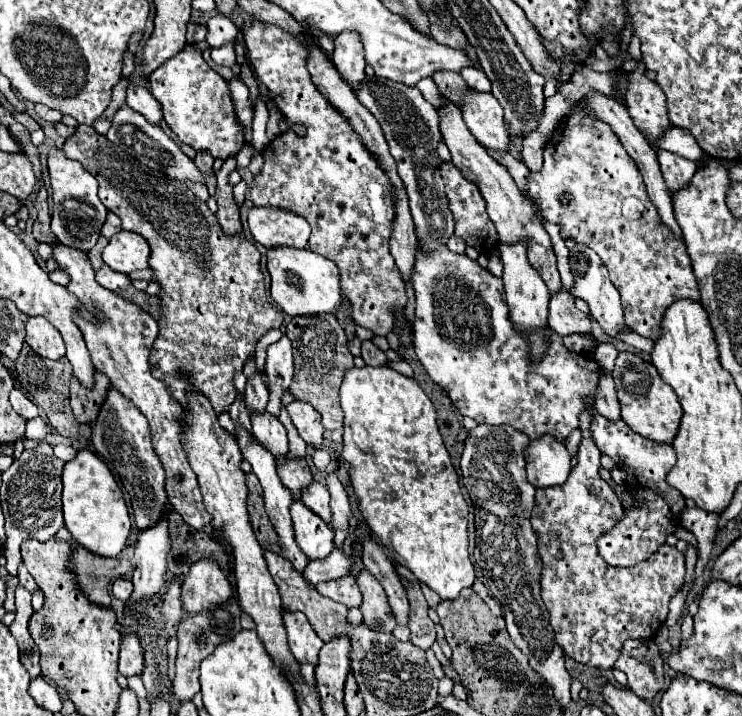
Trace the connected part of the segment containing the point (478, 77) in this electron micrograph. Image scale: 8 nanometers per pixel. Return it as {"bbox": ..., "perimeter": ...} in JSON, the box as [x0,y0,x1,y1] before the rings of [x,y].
{"bbox":[460,67,490,91],"perimeter":[[[464,67],[460,71],[460,75],[464,77],[464,81],[468,83],[468,87],[472,87],[474,91],[490,91],[490,81],[488,77],[484,75],[484,71],[476,69],[476,67]]]}

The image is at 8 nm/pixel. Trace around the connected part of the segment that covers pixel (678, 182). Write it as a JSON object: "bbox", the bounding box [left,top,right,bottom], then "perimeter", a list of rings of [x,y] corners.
{"bbox":[658,151,696,191],"perimeter":[[[658,151],[658,163],[662,169],[662,175],[666,179],[666,185],[670,191],[676,191],[680,187],[684,187],[686,183],[690,183],[694,171],[696,171],[696,163],[688,161],[676,153],[670,151]]]}

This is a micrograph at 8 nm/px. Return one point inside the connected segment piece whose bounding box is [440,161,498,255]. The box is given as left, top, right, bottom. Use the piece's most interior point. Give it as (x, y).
(469, 209)

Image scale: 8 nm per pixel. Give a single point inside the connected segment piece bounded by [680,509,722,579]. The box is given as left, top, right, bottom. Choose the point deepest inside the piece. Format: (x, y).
(704, 525)

